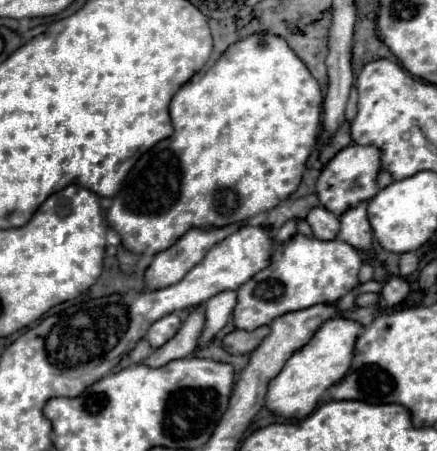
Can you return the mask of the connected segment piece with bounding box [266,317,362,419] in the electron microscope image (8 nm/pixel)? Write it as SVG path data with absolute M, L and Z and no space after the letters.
M336 317L322 323L322 327L314 333L314 337L298 353L294 353L286 361L278 377L270 381L268 393L266 393L266 407L274 413L284 415L286 419L308 417L316 409L320 395L330 385L338 383L350 369L350 361L354 355L354 345L356 345L360 329L362 329L360 323L352 319L344 319L344 317Z

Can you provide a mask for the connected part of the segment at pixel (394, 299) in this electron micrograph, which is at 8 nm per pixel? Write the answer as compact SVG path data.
M390 275L382 287L382 297L384 297L388 307L402 303L408 297L408 293L410 293L408 281L402 277L396 277L396 275Z

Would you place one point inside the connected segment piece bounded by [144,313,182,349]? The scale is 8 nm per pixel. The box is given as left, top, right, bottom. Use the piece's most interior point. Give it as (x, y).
(165, 328)

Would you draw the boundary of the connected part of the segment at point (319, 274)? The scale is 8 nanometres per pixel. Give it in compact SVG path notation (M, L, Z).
M298 233L290 241L280 243L272 255L272 263L238 289L238 305L232 313L234 325L236 329L254 331L260 325L270 325L284 313L300 311L316 303L338 301L358 285L360 265L362 257L352 245L338 239L320 241Z

